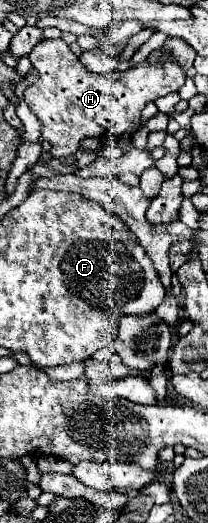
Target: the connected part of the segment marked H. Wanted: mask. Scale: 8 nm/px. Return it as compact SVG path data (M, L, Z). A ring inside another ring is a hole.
M42 39L28 55L40 77L24 91L24 101L42 123L42 141L50 143L50 155L56 159L68 157L80 149L84 137L104 133L122 135L140 123L140 113L148 101L156 101L172 91L178 91L186 79L186 69L172 55L162 53L160 61L142 61L140 65L98 75L88 71L64 39Z

